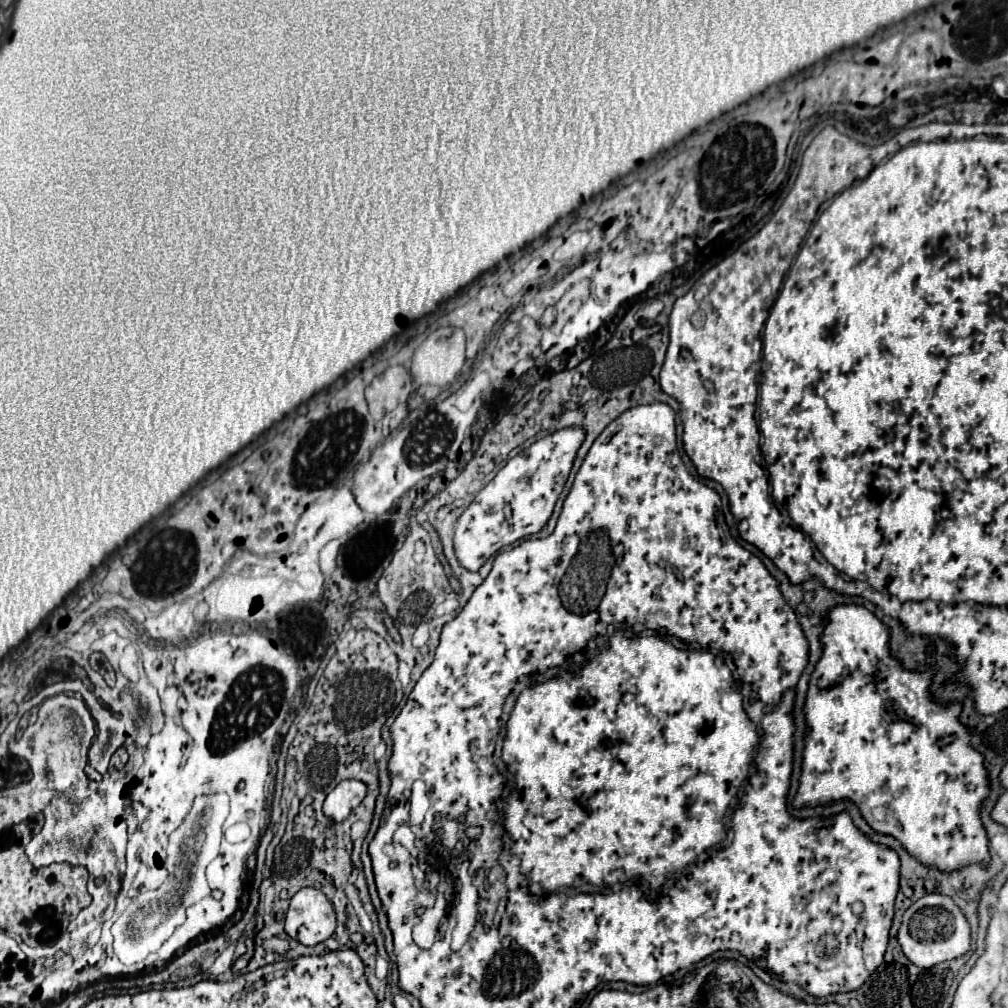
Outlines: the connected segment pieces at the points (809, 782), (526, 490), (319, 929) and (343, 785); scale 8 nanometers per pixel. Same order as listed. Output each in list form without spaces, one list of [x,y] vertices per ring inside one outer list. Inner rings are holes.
[[[846,604],[830,610],[822,646],[824,654],[814,670],[818,684],[812,684],[806,698],[806,706],[814,704],[816,708],[808,712],[804,706],[806,724],[808,718],[814,718],[814,724],[806,728],[806,758],[794,806],[816,806],[850,798],[876,832],[898,838],[902,846],[926,866],[952,872],[972,862],[988,862],[988,838],[978,820],[980,800],[986,798],[988,776],[982,766],[982,756],[978,756],[978,752],[970,748],[970,740],[966,740],[966,726],[958,720],[962,706],[950,704],[950,708],[938,708],[928,694],[934,670],[902,672],[900,662],[888,654],[888,628],[862,606]],[[858,724],[860,730],[850,736],[850,730],[858,728]],[[950,734],[954,734],[954,740],[948,746],[936,744],[940,736]]]
[[[564,428],[548,434],[510,458],[494,480],[476,494],[472,504],[458,518],[454,532],[454,552],[466,570],[476,572],[492,554],[508,546],[510,540],[536,534],[546,526],[582,442],[582,428]]]
[[[302,888],[290,900],[286,934],[304,946],[328,940],[336,928],[336,914],[330,900],[318,888]]]
[[[344,780],[340,782],[324,800],[324,816],[332,822],[342,822],[350,816],[350,812],[364,800],[366,784],[360,780]]]

